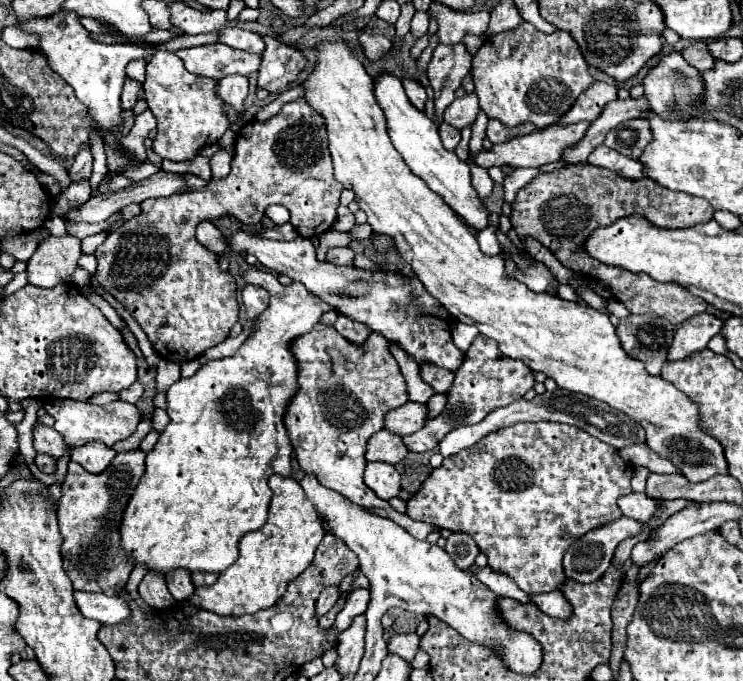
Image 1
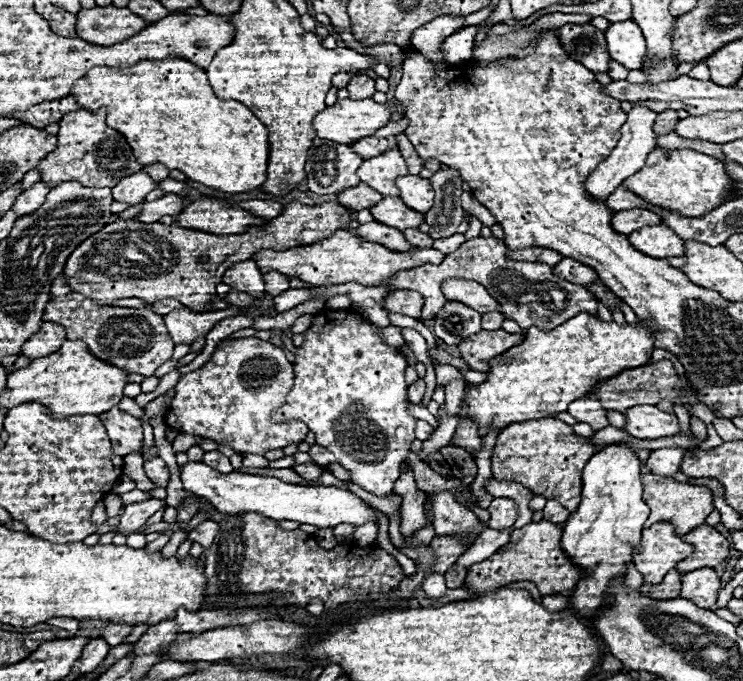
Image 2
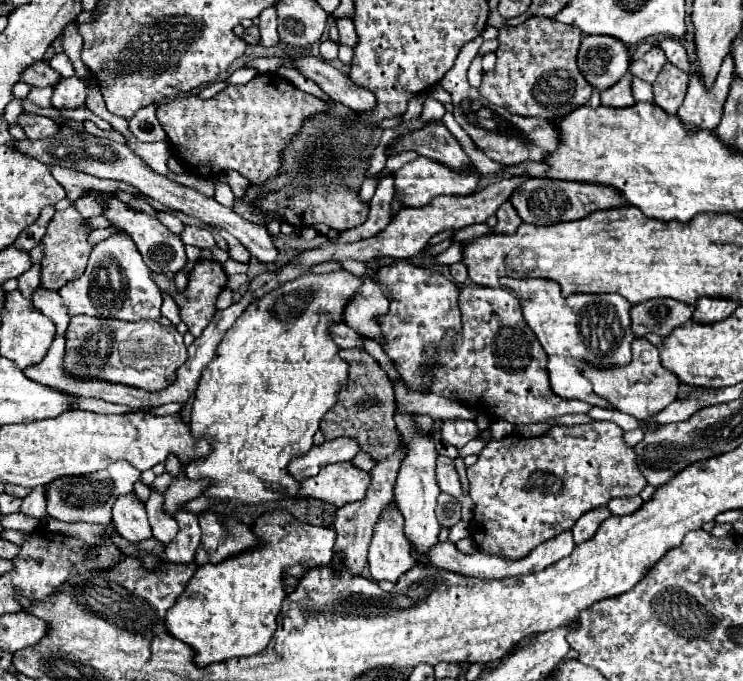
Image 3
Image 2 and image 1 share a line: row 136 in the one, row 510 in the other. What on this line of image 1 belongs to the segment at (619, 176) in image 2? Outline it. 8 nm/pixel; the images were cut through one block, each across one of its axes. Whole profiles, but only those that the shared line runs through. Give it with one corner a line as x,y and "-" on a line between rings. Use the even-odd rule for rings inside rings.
636,492
622,496
622,500
618,500
618,506
626,518
632,518
638,522
648,522
656,512
654,500
650,500
646,494
636,494

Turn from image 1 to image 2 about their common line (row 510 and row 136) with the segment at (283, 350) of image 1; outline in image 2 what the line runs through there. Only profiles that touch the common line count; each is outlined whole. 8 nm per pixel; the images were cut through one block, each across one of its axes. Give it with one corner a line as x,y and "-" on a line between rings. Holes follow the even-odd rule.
182,58
140,60
140,64
128,68
98,66
86,72
86,76
78,80
78,84
74,84
70,94
76,98
78,110
98,112
104,106
106,124
126,136
128,144
134,150
136,160
142,166
160,162
170,170
184,172
186,178
194,182
230,194
260,188
266,180
268,130
244,104
234,100
220,100
208,84
206,70
188,60

